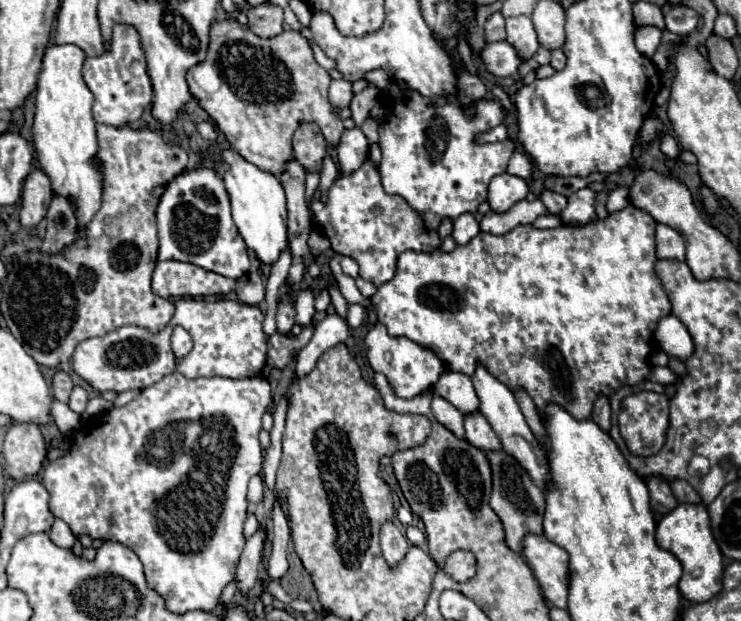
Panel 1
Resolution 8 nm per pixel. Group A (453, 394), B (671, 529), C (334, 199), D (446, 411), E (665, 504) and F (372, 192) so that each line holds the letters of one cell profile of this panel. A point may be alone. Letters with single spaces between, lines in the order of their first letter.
A
B
C F
D
E

